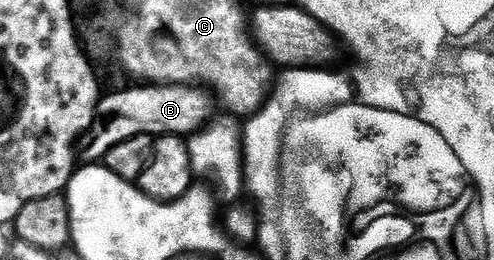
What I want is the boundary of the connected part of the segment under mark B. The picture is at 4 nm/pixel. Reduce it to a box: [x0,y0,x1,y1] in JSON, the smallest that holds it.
[80,83,215,161]

